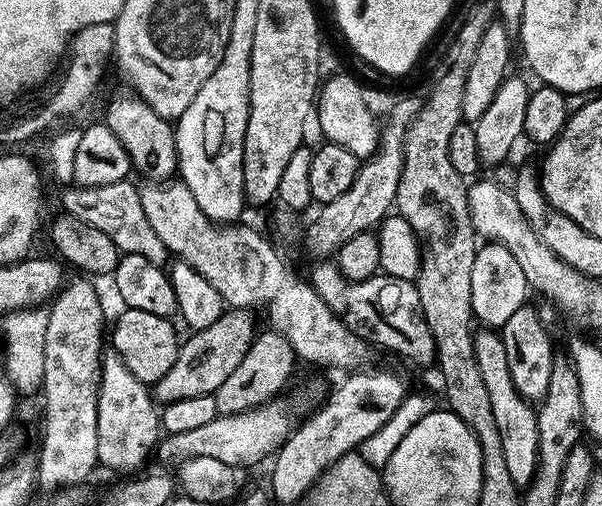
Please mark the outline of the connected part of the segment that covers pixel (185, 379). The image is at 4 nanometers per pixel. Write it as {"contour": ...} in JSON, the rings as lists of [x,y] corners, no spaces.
{"contour":[[[228,308],[212,326],[192,332],[191,338],[180,344],[173,367],[169,367],[169,371],[165,371],[165,375],[161,375],[161,379],[155,381],[153,386],[155,401],[160,406],[165,406],[177,399],[213,395],[217,387],[221,387],[221,384],[229,379],[230,372],[241,363],[245,352],[252,345],[257,335],[255,317],[256,314],[250,309]]]}

